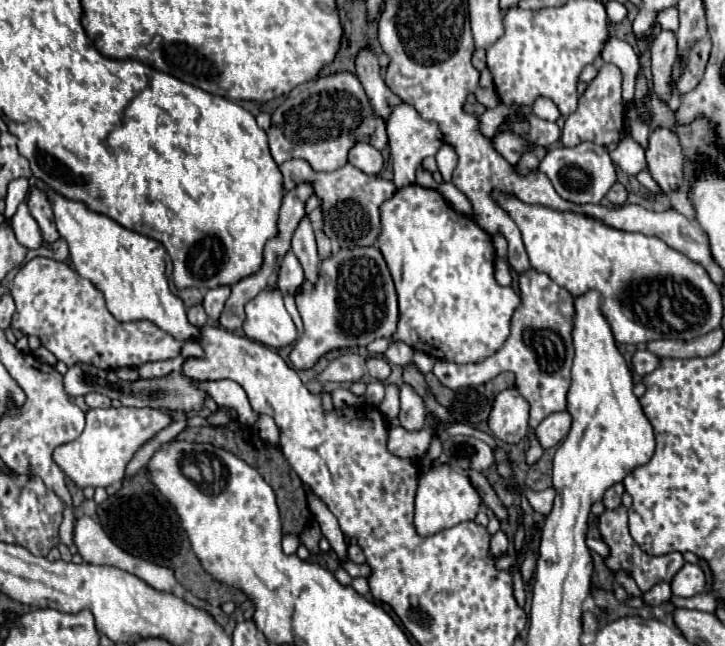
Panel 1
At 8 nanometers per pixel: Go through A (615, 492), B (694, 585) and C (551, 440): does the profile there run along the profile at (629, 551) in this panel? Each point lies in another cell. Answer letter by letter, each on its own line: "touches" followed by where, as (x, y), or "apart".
A: touches (613, 508)
B: touches (677, 572)
C: apart

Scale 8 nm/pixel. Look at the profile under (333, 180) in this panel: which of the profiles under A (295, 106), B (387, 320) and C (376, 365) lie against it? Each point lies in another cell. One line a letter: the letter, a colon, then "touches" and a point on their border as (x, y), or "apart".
A: touches (311, 166)
B: touches (356, 247)
C: apart

